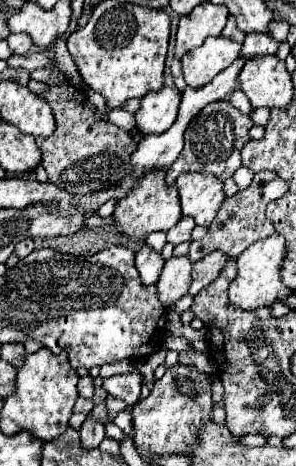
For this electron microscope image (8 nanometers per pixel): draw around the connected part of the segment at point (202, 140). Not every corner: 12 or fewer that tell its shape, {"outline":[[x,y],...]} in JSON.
{"outline":[[228,101],[206,105],[166,183],[180,173],[226,181],[242,167],[250,115]]}

